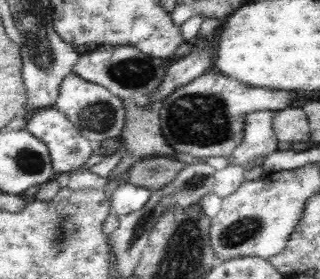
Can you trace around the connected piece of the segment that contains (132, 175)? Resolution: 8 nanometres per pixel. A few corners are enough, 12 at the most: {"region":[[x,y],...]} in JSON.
{"region":[[167,157],[138,159],[127,182],[150,190],[166,186],[187,164]]}

